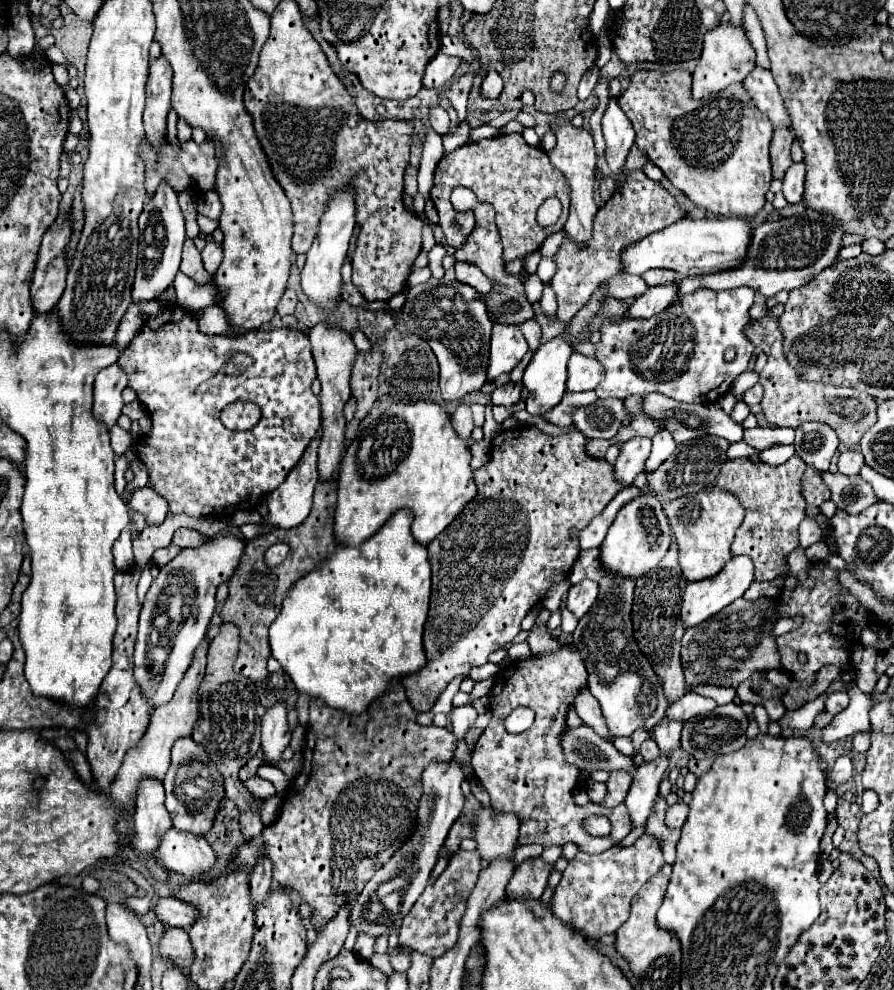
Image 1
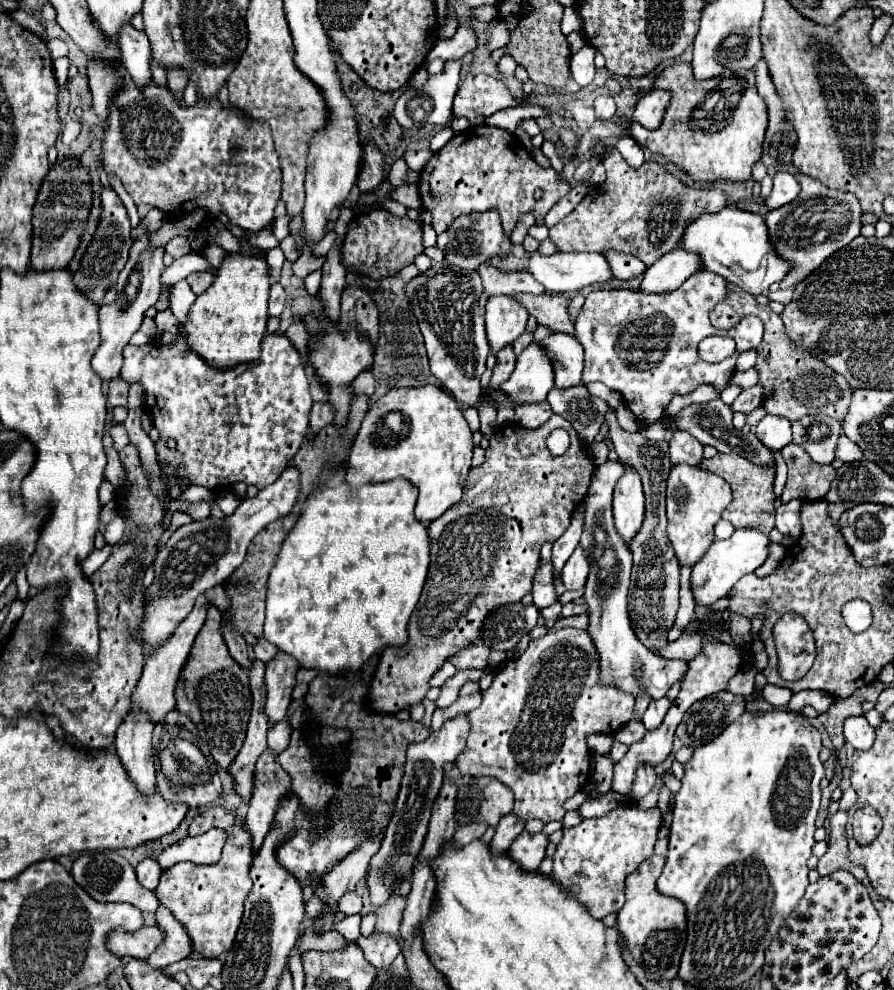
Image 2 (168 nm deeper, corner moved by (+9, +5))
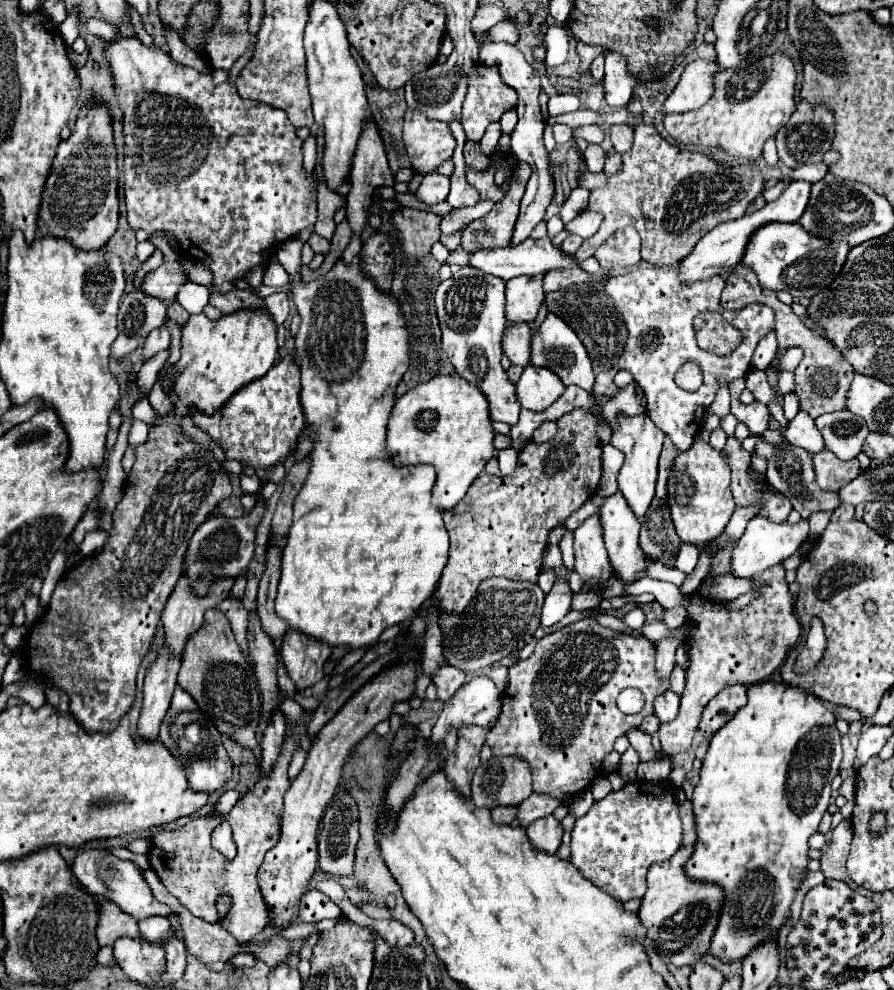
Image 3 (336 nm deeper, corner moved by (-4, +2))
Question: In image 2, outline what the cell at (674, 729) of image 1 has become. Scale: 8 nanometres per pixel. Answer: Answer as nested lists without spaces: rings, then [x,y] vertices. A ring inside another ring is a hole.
[[[660,698],[660,700],[650,702],[650,706],[648,706],[648,710],[646,710],[644,718],[642,718],[642,724],[646,726],[646,730],[656,730],[662,724],[662,718],[664,718],[668,708],[670,708],[668,698]]]

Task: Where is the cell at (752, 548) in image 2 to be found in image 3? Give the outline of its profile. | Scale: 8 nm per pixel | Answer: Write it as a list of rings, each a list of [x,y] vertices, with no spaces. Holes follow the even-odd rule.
[[[753,517],[743,533],[743,537],[739,539],[739,545],[733,551],[733,575],[739,579],[749,579],[755,573],[761,573],[763,569],[777,565],[781,561],[785,561],[787,557],[791,557],[801,543],[809,537],[809,523],[805,519],[801,519],[795,525],[789,525],[787,521],[781,523],[771,523],[765,517]]]

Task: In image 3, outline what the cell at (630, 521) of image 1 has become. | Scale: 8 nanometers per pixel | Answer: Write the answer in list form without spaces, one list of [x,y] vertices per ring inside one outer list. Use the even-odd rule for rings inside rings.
[[[617,413],[617,429],[613,431],[611,445],[617,447],[619,451],[623,451],[623,455],[625,455],[625,463],[619,471],[619,491],[627,499],[633,513],[637,517],[643,517],[643,513],[647,511],[647,507],[651,505],[651,499],[655,495],[657,461],[659,461],[659,453],[663,447],[663,433],[657,429],[657,425],[651,421],[651,417],[647,417],[647,413],[633,415],[633,417],[625,415],[625,413]]]

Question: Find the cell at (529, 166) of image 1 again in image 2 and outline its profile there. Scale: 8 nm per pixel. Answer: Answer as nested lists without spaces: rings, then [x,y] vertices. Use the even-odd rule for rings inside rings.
[[[478,124],[478,126],[470,126],[462,134],[456,134],[442,150],[432,154],[432,158],[428,160],[428,164],[420,172],[418,190],[420,190],[422,208],[426,212],[430,212],[432,228],[436,230],[436,234],[442,234],[460,214],[470,214],[474,210],[476,212],[498,210],[504,234],[510,236],[512,230],[516,228],[516,222],[518,222],[520,214],[532,212],[536,216],[536,220],[544,218],[548,214],[548,210],[562,196],[566,196],[572,190],[572,186],[562,176],[562,172],[556,172],[552,166],[548,166],[548,168],[540,166],[532,158],[532,154],[526,150],[526,146],[520,142],[518,136],[514,136],[514,134],[510,134],[508,130],[502,130],[502,128],[492,128],[492,126],[486,126],[486,124]],[[536,188],[544,190],[544,200],[540,200],[540,202],[534,200],[534,190]]]

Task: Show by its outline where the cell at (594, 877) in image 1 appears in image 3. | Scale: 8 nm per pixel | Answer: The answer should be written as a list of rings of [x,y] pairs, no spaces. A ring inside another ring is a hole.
[[[629,783],[619,791],[611,791],[605,799],[575,821],[571,837],[571,863],[599,889],[625,903],[633,897],[643,897],[647,891],[647,869],[651,863],[669,859],[681,847],[681,819],[675,792],[667,783]]]

